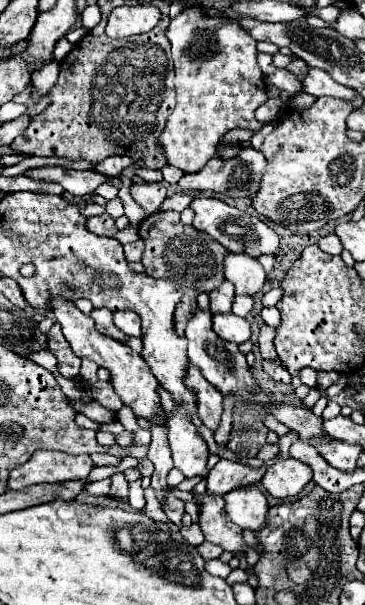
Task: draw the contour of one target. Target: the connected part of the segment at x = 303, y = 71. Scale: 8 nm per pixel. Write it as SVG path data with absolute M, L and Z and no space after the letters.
M293 56L293 60L289 62L287 70L289 70L289 72L293 72L293 74L297 76L297 80L299 80L299 82L303 82L303 80L305 80L305 76L307 76L309 66L307 66L303 60L297 58L297 56Z

